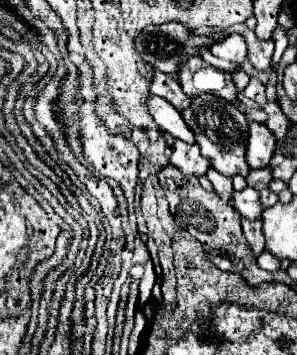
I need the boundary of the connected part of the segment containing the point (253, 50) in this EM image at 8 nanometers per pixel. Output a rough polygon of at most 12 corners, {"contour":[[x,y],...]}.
{"contour":[[246,24],[212,28],[222,35],[240,32],[256,70],[270,68],[274,40],[258,40]]}

